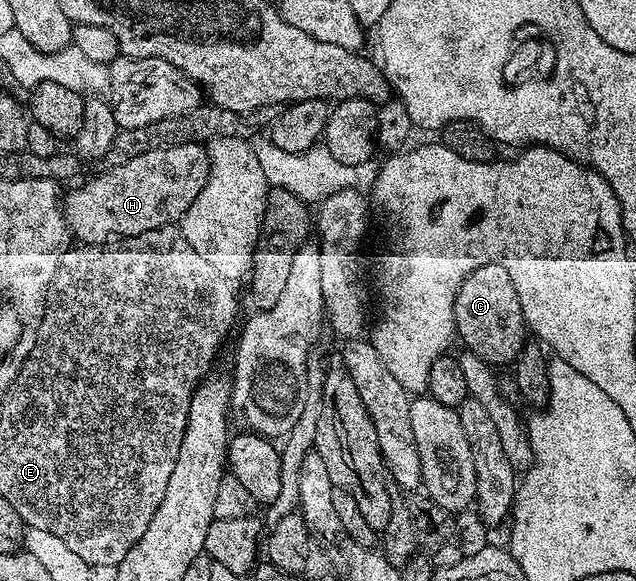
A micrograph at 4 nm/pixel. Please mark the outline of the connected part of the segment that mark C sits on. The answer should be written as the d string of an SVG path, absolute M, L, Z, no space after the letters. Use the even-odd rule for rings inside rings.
M485 263L461 283L455 296L455 332L458 340L467 344L466 352L485 359L492 367L510 366L517 359L525 343L525 322L513 275L505 267Z

